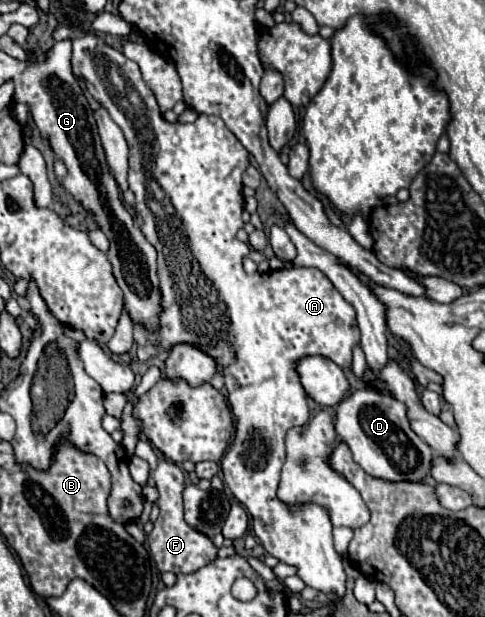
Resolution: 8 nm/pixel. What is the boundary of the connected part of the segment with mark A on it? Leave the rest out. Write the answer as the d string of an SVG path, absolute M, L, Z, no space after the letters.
M87 34L79 40L73 40L73 58L71 58L71 64L73 64L73 74L77 78L81 78L85 84L87 84L87 90L91 92L91 96L109 110L111 118L119 124L119 128L123 130L125 138L127 138L127 144L131 148L131 156L129 156L129 188L131 192L135 194L135 218L137 218L137 224L143 232L143 236L155 246L157 250L157 276L159 276L159 292L161 292L161 314L159 314L159 328L157 330L149 330L141 324L135 324L135 332L133 332L133 338L135 338L135 344L137 344L137 358L141 362L153 358L157 352L163 352L163 350L169 350L177 344L193 344L193 346L199 346L199 350L203 350L207 356L211 356L215 362L217 362L217 370L223 374L225 378L225 386L227 386L227 400L229 400L229 406L231 406L231 412L233 412L233 418L235 418L235 440L229 448L229 452L223 456L221 460L221 472L223 472L223 482L229 486L229 490L233 492L233 496L237 498L239 504L243 504L243 508L247 510L247 514L251 516L251 526L253 526L253 534L257 536L257 540L263 544L263 548L267 550L267 554L271 554L273 558L277 558L279 562L285 562L289 566L297 566L297 576L311 588L319 590L319 592L333 592L339 600L345 596L345 570L343 570L343 560L341 556L335 552L333 548L333 536L331 536L331 520L329 520L329 514L325 508L317 506L317 504L309 504L309 506L287 506L283 504L279 498L277 498L277 484L279 484L279 474L281 474L281 468L283 468L283 462L285 462L285 436L287 436L287 430L291 426L297 426L297 424L305 424L309 420L309 404L307 404L307 394L299 382L299 374L295 370L295 364L299 358L303 356L325 356L329 360L333 360L335 364L339 364L341 368L351 368L351 362L353 362L353 346L359 344L359 328L357 328L357 322L355 322L355 310L353 306L335 290L335 286L331 286L329 278L315 270L315 268L283 268L283 270L269 270L261 276L247 276L241 262L243 258L249 254L249 248L247 244L239 242L235 238L235 232L239 228L243 228L243 220L241 220L241 212L243 212L243 196L241 196L241 176L245 172L245 168L251 164L249 160L249 152L245 150L245 146L237 140L237 136L225 126L225 122L219 118L219 116L209 116L209 114L199 114L199 118L193 122L193 124L169 124L167 120L163 120L159 108L157 108L157 100L153 96L153 92L149 90L149 86L145 86L141 74L139 74L139 66L135 66L135 62L131 62L129 58L125 58L121 52L117 52L115 48L109 48L109 44L105 44L99 36L93 36L93 34Z

